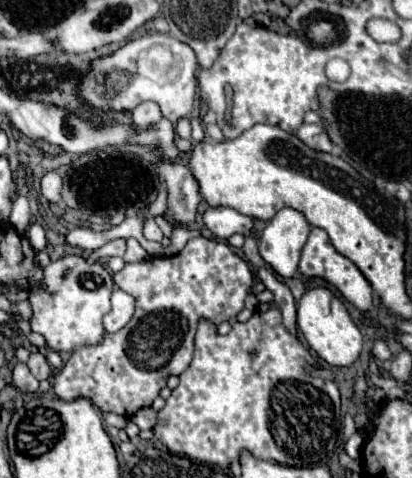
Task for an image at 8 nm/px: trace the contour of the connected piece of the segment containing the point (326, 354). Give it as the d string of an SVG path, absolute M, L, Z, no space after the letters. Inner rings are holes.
M326 287L310 289L304 293L298 303L298 329L306 337L310 349L314 349L316 355L332 367L350 367L360 357L362 333L352 321L342 301Z

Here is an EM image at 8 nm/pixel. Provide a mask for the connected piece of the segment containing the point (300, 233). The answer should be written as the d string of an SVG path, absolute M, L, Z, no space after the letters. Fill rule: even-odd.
M280 209L260 237L260 257L282 277L294 277L298 271L300 251L308 239L310 225L306 217L292 209Z

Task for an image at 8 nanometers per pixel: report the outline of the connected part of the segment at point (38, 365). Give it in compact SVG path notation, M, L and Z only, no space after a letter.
M38 351L30 353L30 359L28 359L28 367L32 371L32 375L38 379L38 381L44 381L44 379L50 379L52 375L52 369L50 369L50 363L46 361L46 357Z

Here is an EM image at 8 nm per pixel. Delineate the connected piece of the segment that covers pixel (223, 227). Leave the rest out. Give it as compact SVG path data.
M210 207L202 217L204 225L212 231L212 235L222 241L226 241L234 233L248 235L252 229L252 219L230 207Z

